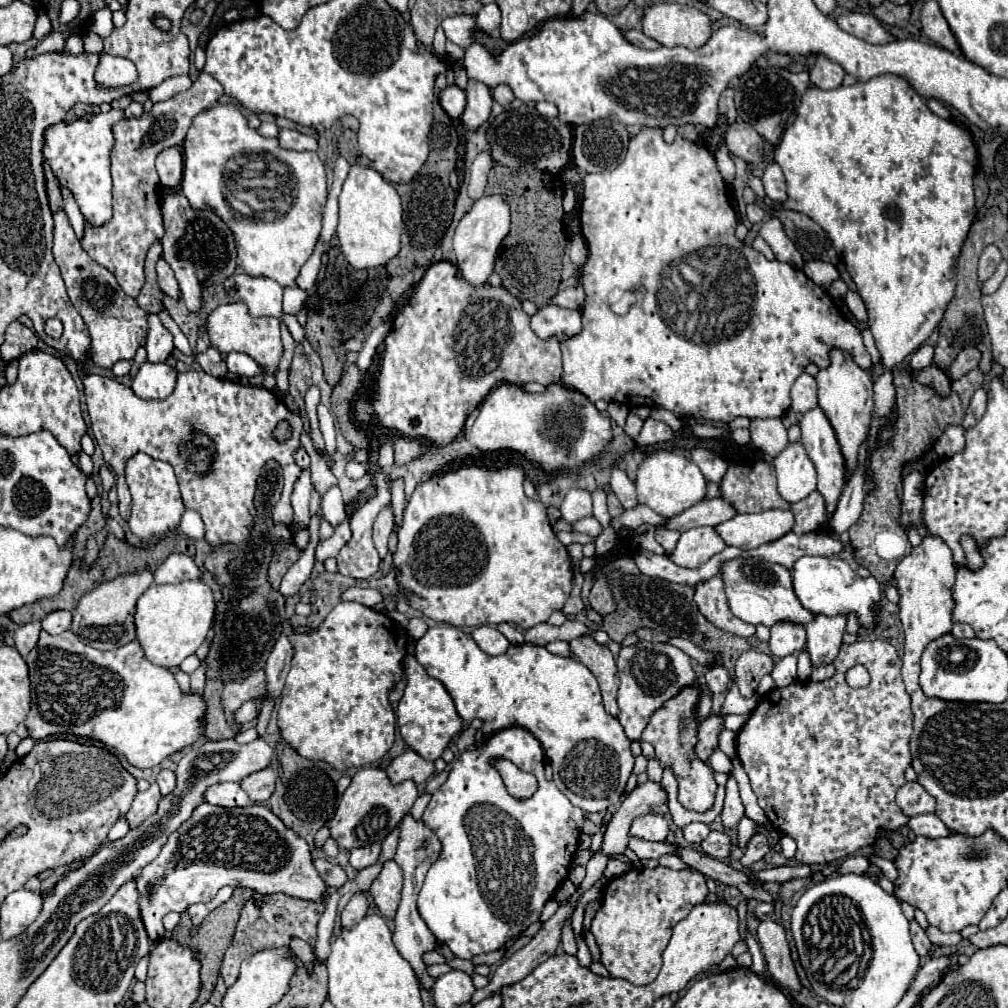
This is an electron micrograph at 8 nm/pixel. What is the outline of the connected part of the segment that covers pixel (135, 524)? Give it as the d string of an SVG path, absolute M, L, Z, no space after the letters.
M136 453L126 462L125 478L134 501L132 515L128 519L128 525L134 535L138 535L140 539L152 539L178 527L180 517L184 513L184 503L178 491L174 469L168 463L152 459L146 453Z

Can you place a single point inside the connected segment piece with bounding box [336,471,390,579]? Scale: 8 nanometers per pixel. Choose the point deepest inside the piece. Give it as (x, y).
(358, 559)

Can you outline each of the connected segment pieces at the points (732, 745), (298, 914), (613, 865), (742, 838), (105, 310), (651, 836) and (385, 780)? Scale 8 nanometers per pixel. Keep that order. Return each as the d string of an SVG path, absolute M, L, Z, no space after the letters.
M722 729L722 731L720 731L720 737L718 737L718 747L720 747L730 759L734 759L734 757L736 757L736 733L734 733L734 731L728 731L728 729Z
M282 893L276 895L264 895L262 901L246 901L242 913L240 913L240 921L236 927L236 935L224 955L222 967L220 967L220 975L224 979L226 985L234 985L236 977L240 973L240 963L250 957L252 953L258 953L260 949L276 949L276 947L284 947L290 945L290 941L294 937L306 941L310 947L316 945L316 927L318 927L318 919L324 911L322 903L314 903L314 901L304 901L304 899L294 899Z
M611 860L607 864L607 867L604 871L604 877L611 881L612 879L623 875L628 870L630 870L629 865L619 860Z
M748 817L740 819L740 825L738 825L738 843L740 843L740 847L744 847L746 841L754 835L754 829L756 829L754 821L750 821Z
M58 209L54 213L54 257L62 271L68 297L88 325L92 337L92 361L98 367L110 369L120 359L132 359L136 355L136 349L146 341L148 313L136 303L136 299L128 297L118 287L114 275L108 269L88 257L64 209Z
M648 813L642 817L636 817L630 825L630 833L634 837L640 837L644 841L666 841L668 835L668 823L662 815Z
M364 767L352 777L352 783L344 791L336 815L330 821L330 833L338 841L340 849L368 847L372 843L380 843L394 827L398 827L404 815L412 809L416 797L418 789L414 781L394 785L386 771L378 767Z

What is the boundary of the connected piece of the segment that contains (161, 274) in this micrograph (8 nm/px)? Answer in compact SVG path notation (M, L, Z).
M158 259L158 263L156 263L156 273L158 273L160 289L162 289L168 297L172 297L172 299L180 299L180 287L178 287L176 275L172 273L170 265L168 265L164 259Z

